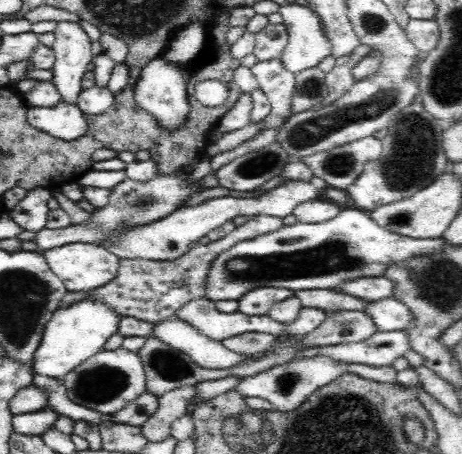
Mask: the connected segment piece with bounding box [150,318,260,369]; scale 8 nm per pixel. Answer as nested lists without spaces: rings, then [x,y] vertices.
[[[181,319],[164,320],[152,325],[152,335],[168,346],[183,352],[201,366],[209,369],[232,368],[238,363],[257,359],[260,354],[236,354],[221,342],[212,340]]]

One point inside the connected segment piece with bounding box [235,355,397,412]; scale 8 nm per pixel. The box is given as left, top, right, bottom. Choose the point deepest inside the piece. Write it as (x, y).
(286, 386)

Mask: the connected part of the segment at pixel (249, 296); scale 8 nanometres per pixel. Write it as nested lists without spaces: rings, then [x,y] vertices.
[[[254,288],[237,300],[237,310],[246,316],[264,316],[274,303],[282,302],[294,295],[286,288]]]

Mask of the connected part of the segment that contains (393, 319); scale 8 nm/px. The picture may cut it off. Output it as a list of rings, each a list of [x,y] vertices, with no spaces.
[[[394,297],[368,302],[366,310],[362,311],[372,317],[378,330],[382,332],[402,331],[412,322],[412,315],[410,315],[408,306]]]

